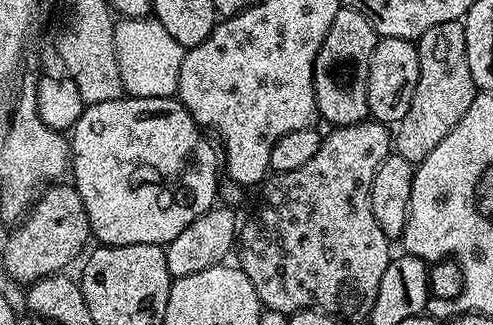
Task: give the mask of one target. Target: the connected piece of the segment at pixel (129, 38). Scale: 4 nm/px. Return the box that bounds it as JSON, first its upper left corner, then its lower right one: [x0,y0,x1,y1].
[115,16,185,98]

